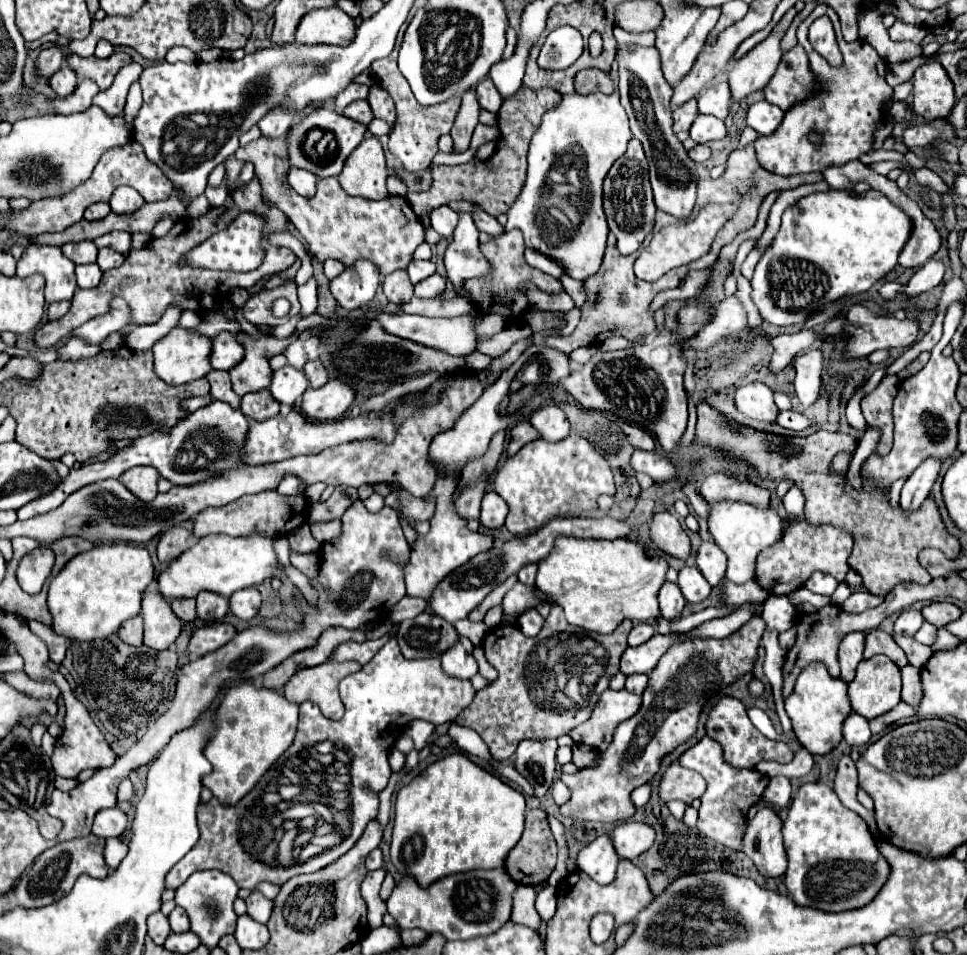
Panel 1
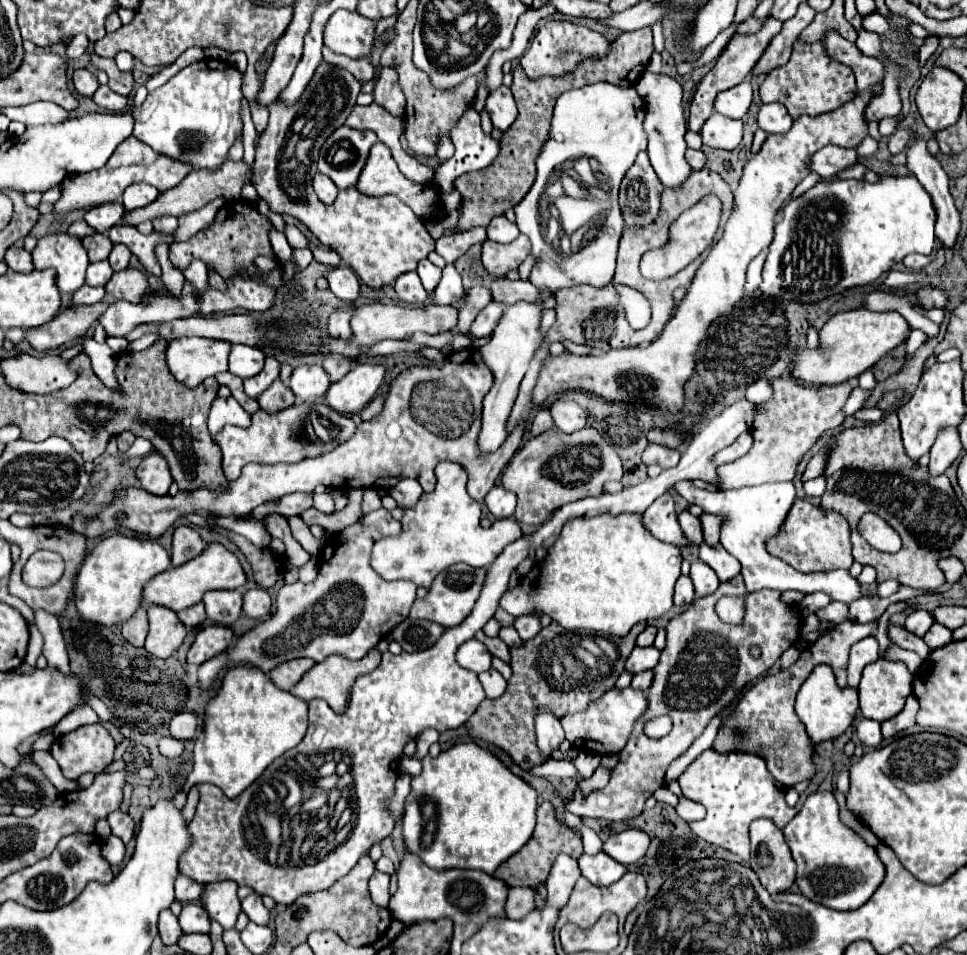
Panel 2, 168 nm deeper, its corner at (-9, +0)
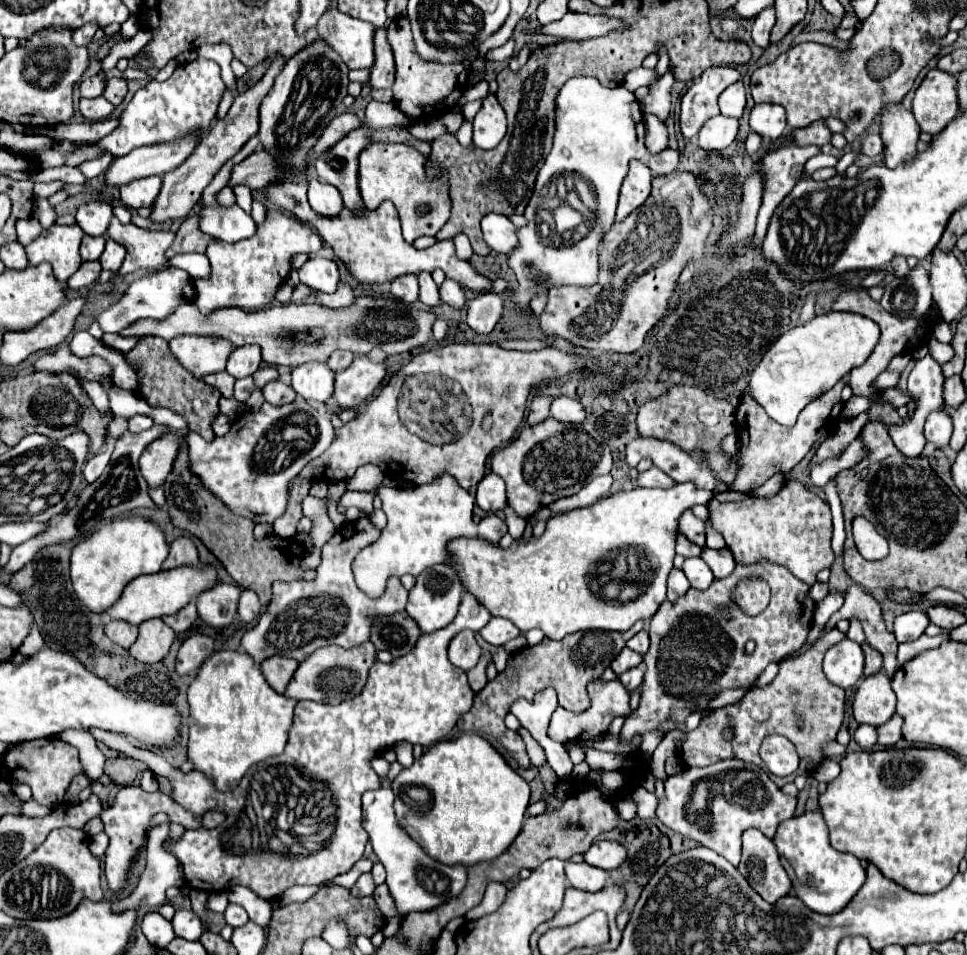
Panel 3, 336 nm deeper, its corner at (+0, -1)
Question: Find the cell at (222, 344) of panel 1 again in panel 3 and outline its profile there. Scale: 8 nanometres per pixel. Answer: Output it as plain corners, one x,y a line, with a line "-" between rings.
255,344
241,346
231,352
229,362
227,362
227,372
233,378
247,378
259,370
259,364
261,364
259,346
255,346

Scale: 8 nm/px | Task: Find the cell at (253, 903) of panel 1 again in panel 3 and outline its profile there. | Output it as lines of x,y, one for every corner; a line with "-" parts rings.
229,904
229,906
227,906
227,910
225,910
225,922
227,922
229,926
239,928
239,926
243,926
247,920
249,920
249,916
247,916
247,912
245,912
241,906
237,906
237,904

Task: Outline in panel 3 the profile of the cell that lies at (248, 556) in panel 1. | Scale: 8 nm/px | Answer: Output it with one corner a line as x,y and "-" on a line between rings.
181,566
181,568
173,568
167,572
157,572
157,574
149,574
149,576
139,576
135,580
131,580
127,584
127,588
123,590
121,598
111,606
111,610
107,610
105,614
111,620
125,620
129,624
139,626
145,620
151,618
161,618
165,614
175,614
179,612
183,606
189,604
189,600
193,596
199,596
203,590
211,588
215,584
217,576
215,576
215,568
213,566

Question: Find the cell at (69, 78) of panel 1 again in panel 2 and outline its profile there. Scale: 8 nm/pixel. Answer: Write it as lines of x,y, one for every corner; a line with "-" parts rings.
76,69
72,75
72,81
74,81
76,91
86,97
92,97
94,91
98,89
98,81
94,79
94,75
88,69

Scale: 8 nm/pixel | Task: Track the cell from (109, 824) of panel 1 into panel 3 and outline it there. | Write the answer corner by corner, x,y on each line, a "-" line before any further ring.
135,784
123,786
117,792
113,804
101,812
101,820
105,824
105,834
109,836
109,846
107,846
107,852
105,852
105,876
107,876
107,882
109,882
109,888
111,888
113,894
119,894
119,892
123,892
127,888
127,876
129,876
131,864
145,850
149,820
157,812
169,814
171,822
181,824
185,830
197,830
199,824
201,824
199,816
183,810
183,806
173,802
167,794
163,794
159,790
149,794
149,792
145,792
143,788
139,788

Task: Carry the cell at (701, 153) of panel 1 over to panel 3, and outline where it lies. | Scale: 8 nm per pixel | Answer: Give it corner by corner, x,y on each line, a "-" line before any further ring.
671,148
663,150
663,154
653,154
647,160
647,166
651,168
653,174
671,174
677,170
677,164
679,164
679,152

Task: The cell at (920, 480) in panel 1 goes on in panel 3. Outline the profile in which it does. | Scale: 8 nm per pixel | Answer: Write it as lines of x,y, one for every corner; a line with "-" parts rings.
943,406
943,410
935,410
935,414
927,416
925,422
925,438
929,442
935,442
939,448
949,444
951,438
951,416
947,412
947,406

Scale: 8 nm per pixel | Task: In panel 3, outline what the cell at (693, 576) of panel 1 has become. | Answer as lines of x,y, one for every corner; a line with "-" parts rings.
687,558
683,562
683,572
689,578
691,586
697,590
705,590
711,586
711,582
715,580
713,572
709,570
709,566
701,560
701,558

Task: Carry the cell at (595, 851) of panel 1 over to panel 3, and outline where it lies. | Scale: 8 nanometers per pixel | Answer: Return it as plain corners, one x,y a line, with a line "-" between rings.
565,862
565,874
567,874
567,880
573,888
585,890
585,892
599,892
609,882
607,870
599,870
595,866
585,864
585,862
581,862
581,864

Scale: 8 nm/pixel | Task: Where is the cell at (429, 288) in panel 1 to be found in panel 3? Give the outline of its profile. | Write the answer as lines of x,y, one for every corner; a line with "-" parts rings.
449,278
443,282
443,286
439,288
439,292
441,292
441,300
445,304
449,304
451,308
461,310
465,306
465,302
467,302
463,286
459,286
459,282
451,282

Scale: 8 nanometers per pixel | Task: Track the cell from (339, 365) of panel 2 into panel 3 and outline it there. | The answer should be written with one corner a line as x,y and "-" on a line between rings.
335,350
335,352
331,354
331,358
327,360
327,364
329,364
329,368
331,368
333,372
339,372
339,370
343,370
343,368
351,366
353,358
355,358
355,354
351,354
351,352
343,352
343,350

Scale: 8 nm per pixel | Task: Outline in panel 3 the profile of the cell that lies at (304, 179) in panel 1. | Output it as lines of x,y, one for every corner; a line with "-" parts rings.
317,178
309,180
309,204
319,216
337,216
343,210
341,194
335,186
323,184

